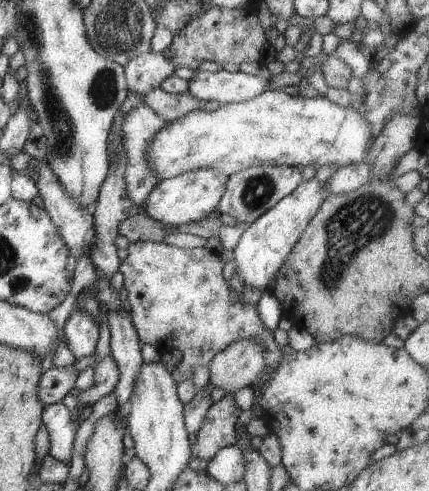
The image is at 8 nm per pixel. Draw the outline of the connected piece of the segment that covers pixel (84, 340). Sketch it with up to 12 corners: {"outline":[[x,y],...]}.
{"outline":[[85,311],[67,319],[65,343],[76,359],[96,351],[100,323]]}

